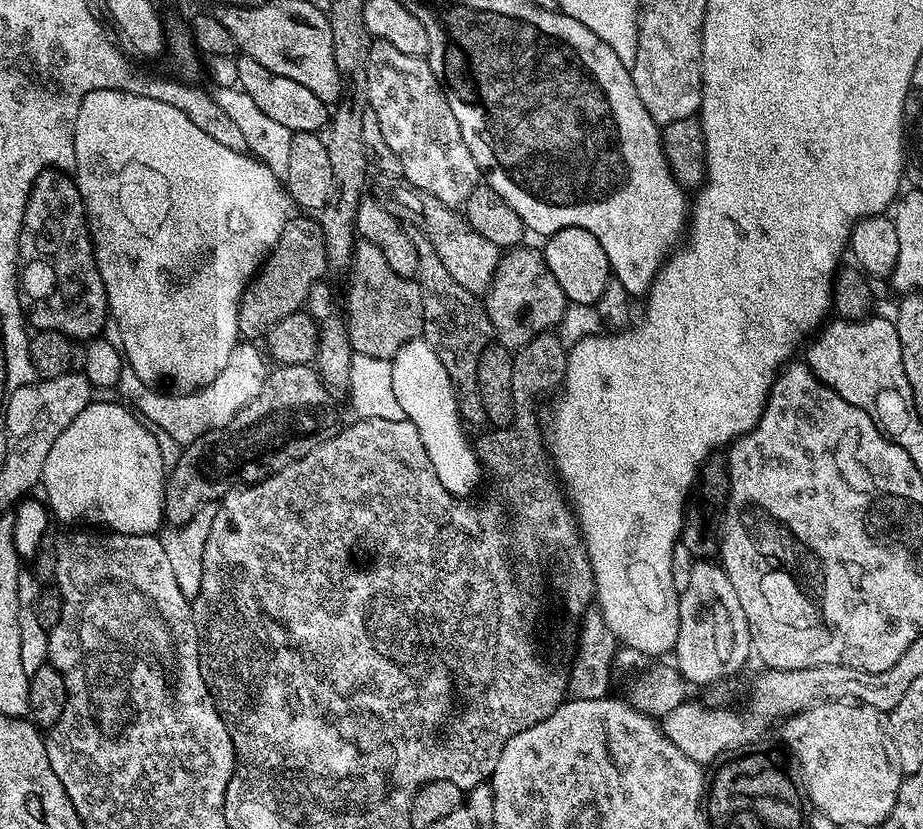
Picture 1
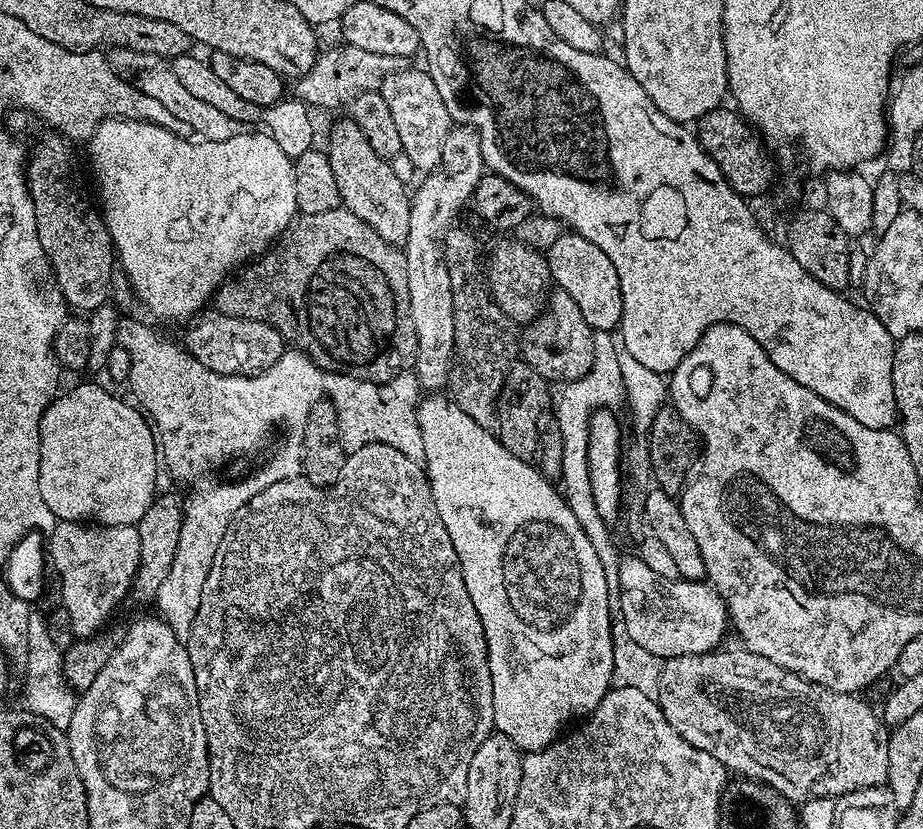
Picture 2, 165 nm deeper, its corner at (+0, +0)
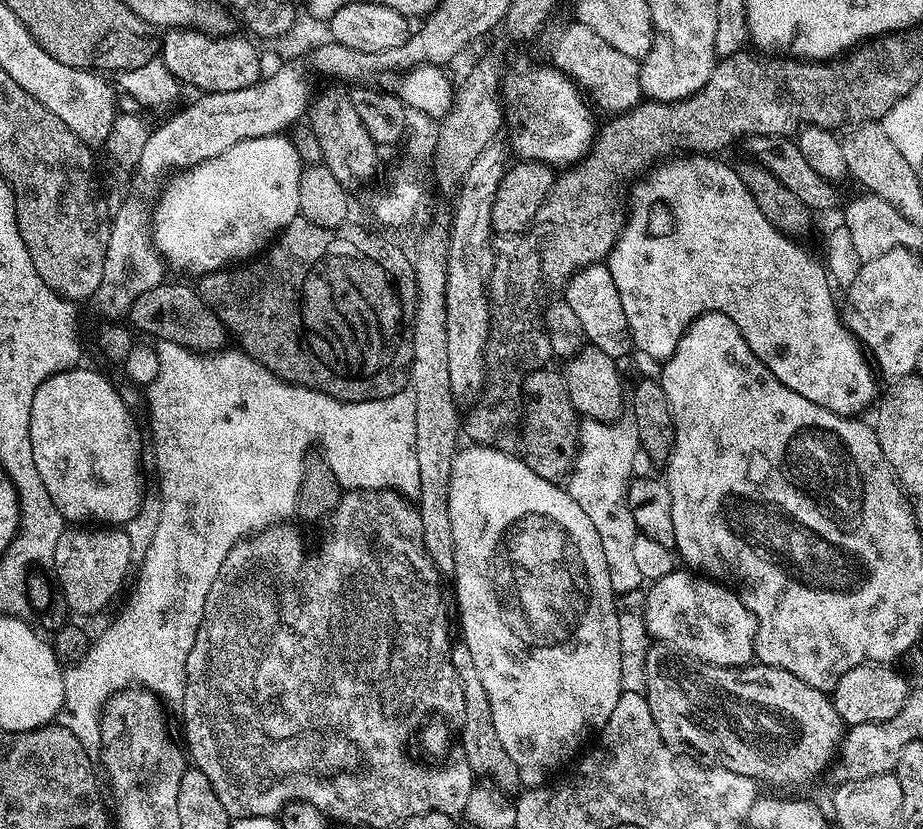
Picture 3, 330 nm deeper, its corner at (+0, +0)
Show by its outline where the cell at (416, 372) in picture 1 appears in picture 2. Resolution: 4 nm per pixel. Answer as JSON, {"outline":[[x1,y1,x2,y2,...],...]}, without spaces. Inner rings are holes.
{"outline":[[444,394,425,395,419,401,416,410,418,426,422,430,422,446,424,447,422,467,428,474,428,481,432,487,432,500,438,506,442,526,446,526,446,534,450,534,450,542,454,542,454,550,458,554,458,562,462,570,464,585,470,594,470,602,474,602,474,610,478,610,478,618,482,622,482,630,488,647,490,678,492,679,492,713,494,714,495,731,501,736,510,738,510,742,516,745,521,753,537,752,557,739,573,722,587,718,598,706,598,702,602,702,602,698,607,694,609,688,613,687,612,625,614,617,612,617,612,612,614,616,614,600,613,597,612,600,608,597,608,591,610,591,609,569,605,568,599,550,593,546,586,530,582,530,578,518,574,518,574,510,570,510,561,489,529,461,514,458,514,454,510,454,510,450,506,450,506,446,502,446,499,438,493,435,489,429,478,426,473,418,459,409,453,399,447,395,444,395,445,397,440,395]]}

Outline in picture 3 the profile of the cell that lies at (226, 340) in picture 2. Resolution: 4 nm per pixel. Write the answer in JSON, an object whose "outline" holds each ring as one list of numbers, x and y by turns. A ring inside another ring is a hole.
{"outline":[[163,282,144,294,134,298,126,320,137,333,152,336,156,340,169,340,183,348,190,348,194,352,211,354,219,352,225,347,226,333,220,319,208,309,199,291,188,284,170,284]]}

